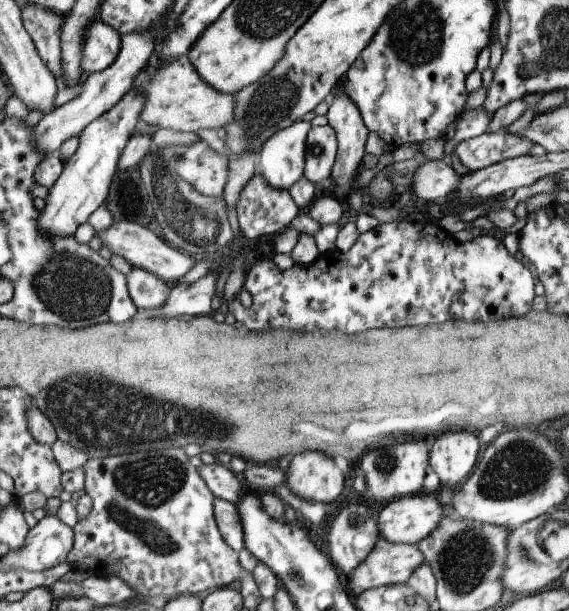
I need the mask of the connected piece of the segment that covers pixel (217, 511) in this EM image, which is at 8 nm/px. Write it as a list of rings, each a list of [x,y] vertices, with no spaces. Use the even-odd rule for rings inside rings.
[[[214,497],[212,510],[222,540],[234,552],[239,552],[244,548],[244,536],[242,536],[242,524],[240,524],[240,516],[235,504]]]

